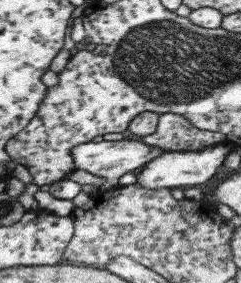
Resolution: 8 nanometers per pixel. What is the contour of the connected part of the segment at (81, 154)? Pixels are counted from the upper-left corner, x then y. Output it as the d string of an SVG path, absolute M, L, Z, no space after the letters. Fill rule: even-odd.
M119 140L119 141L105 141L89 143L81 143L77 147L71 149L71 156L73 156L73 162L75 162L75 169L84 169L97 177L105 177L109 181L109 188L116 187L118 185L119 178L125 173L135 171L139 167L143 167L161 157L166 151L159 146L153 144L149 145L145 142L136 140Z

